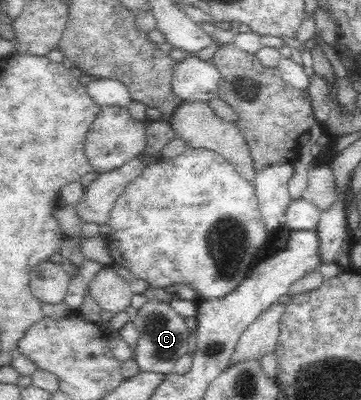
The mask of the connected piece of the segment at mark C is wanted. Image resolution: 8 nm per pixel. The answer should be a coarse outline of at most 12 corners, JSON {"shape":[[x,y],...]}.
{"shape":[[168,302],[132,321],[140,371],[172,373],[191,330]]}

